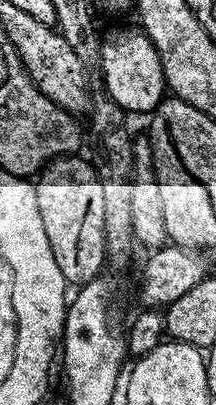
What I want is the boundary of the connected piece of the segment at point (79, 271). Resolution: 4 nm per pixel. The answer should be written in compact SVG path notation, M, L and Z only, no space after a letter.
M68 154L52 160L34 181L45 238L49 238L53 258L57 258L61 274L71 286L82 286L98 277L104 271L106 261L103 183L94 163L86 160L86 164L79 158Z

